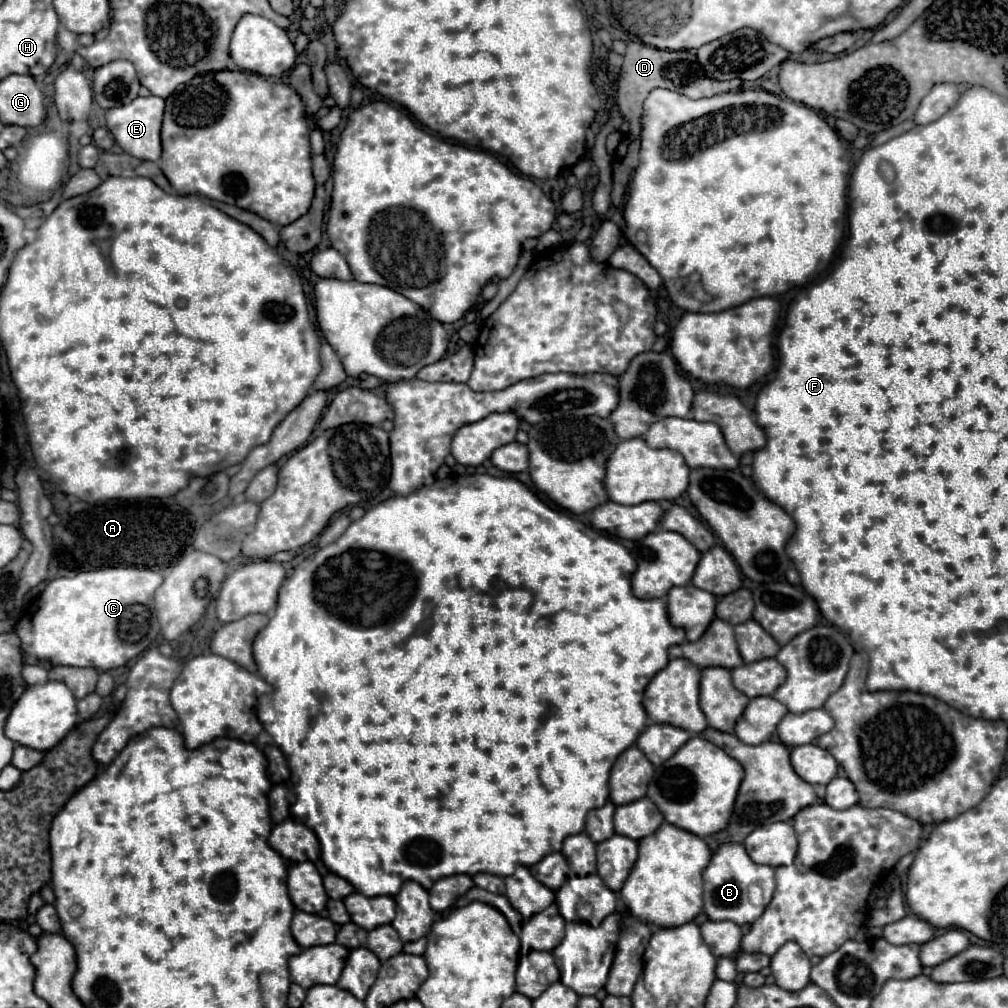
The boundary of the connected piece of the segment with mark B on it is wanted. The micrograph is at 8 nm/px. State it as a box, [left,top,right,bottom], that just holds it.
[702,841,776,925]

